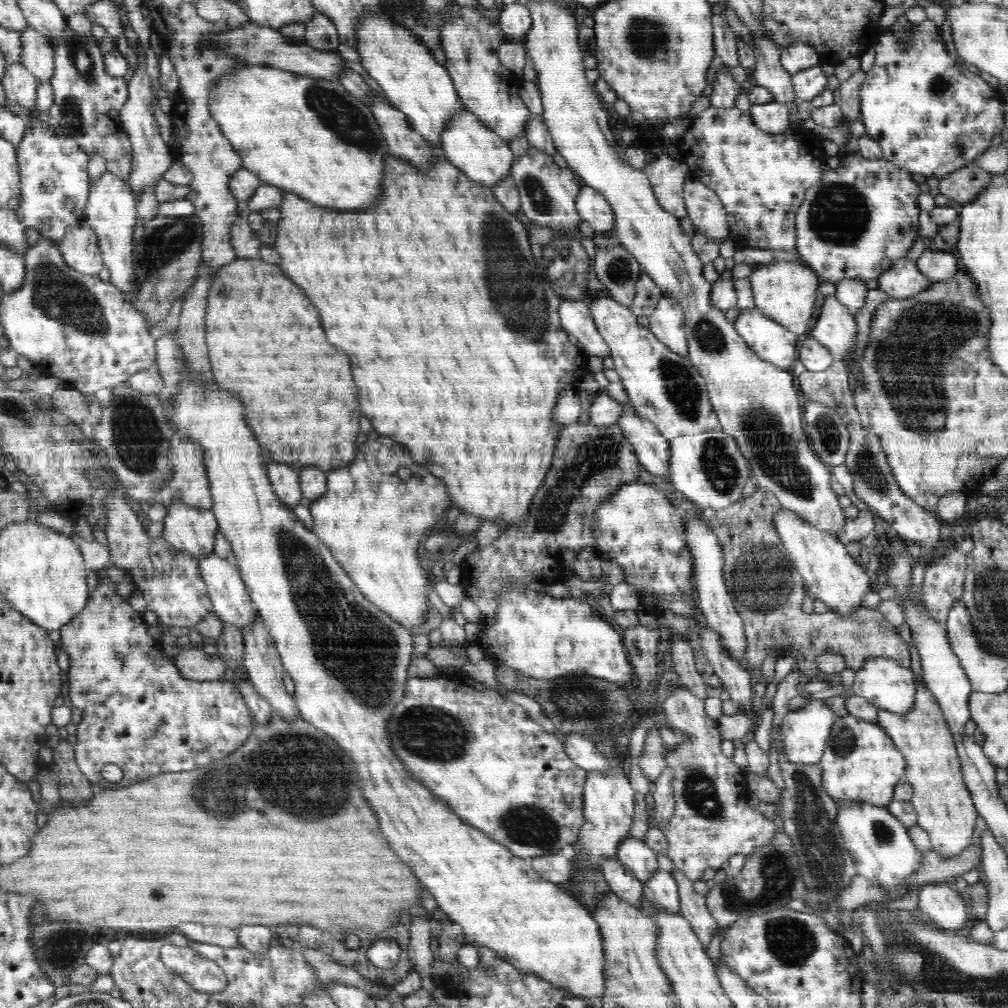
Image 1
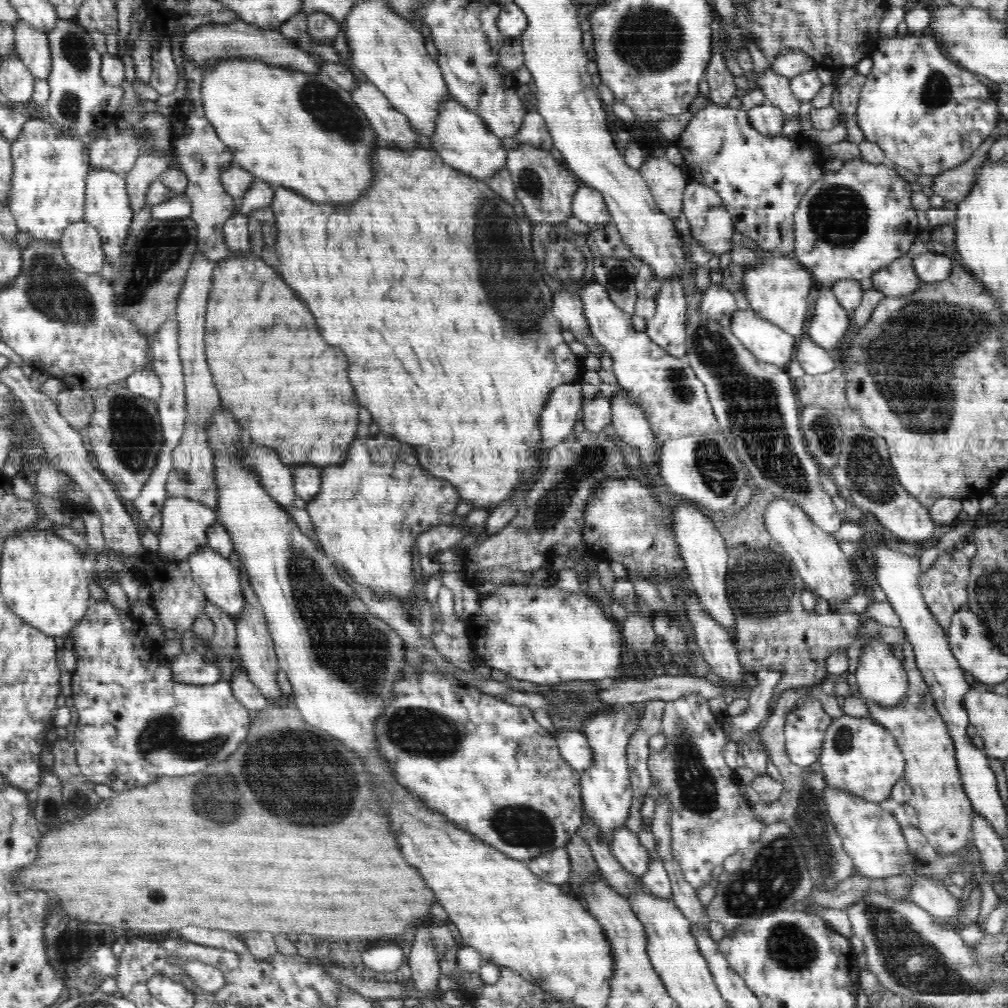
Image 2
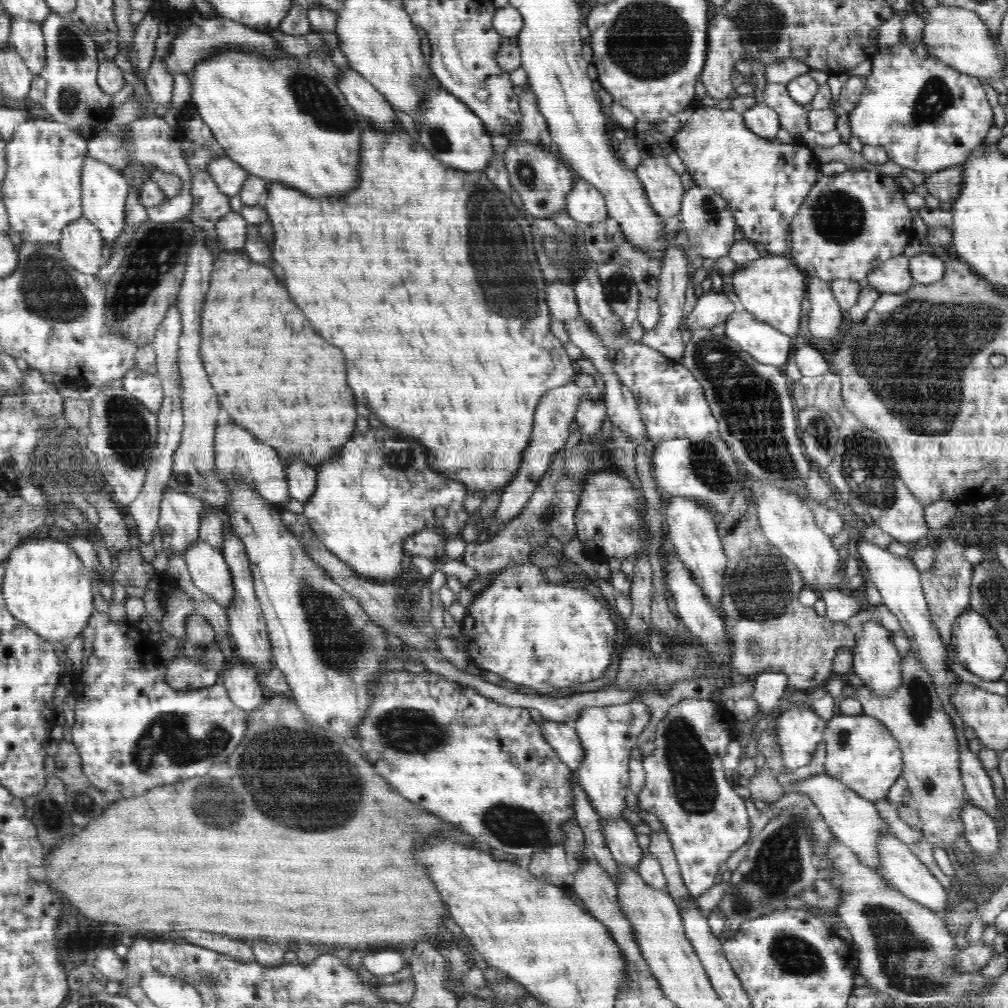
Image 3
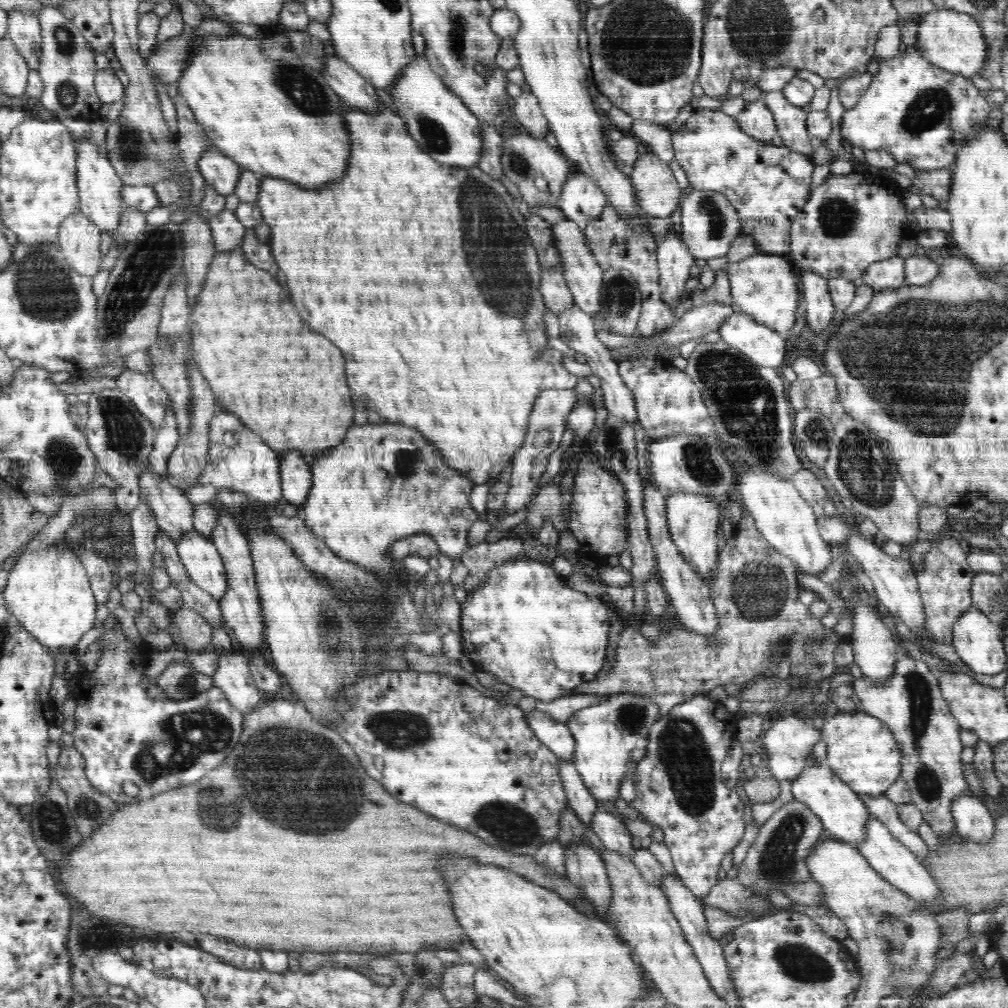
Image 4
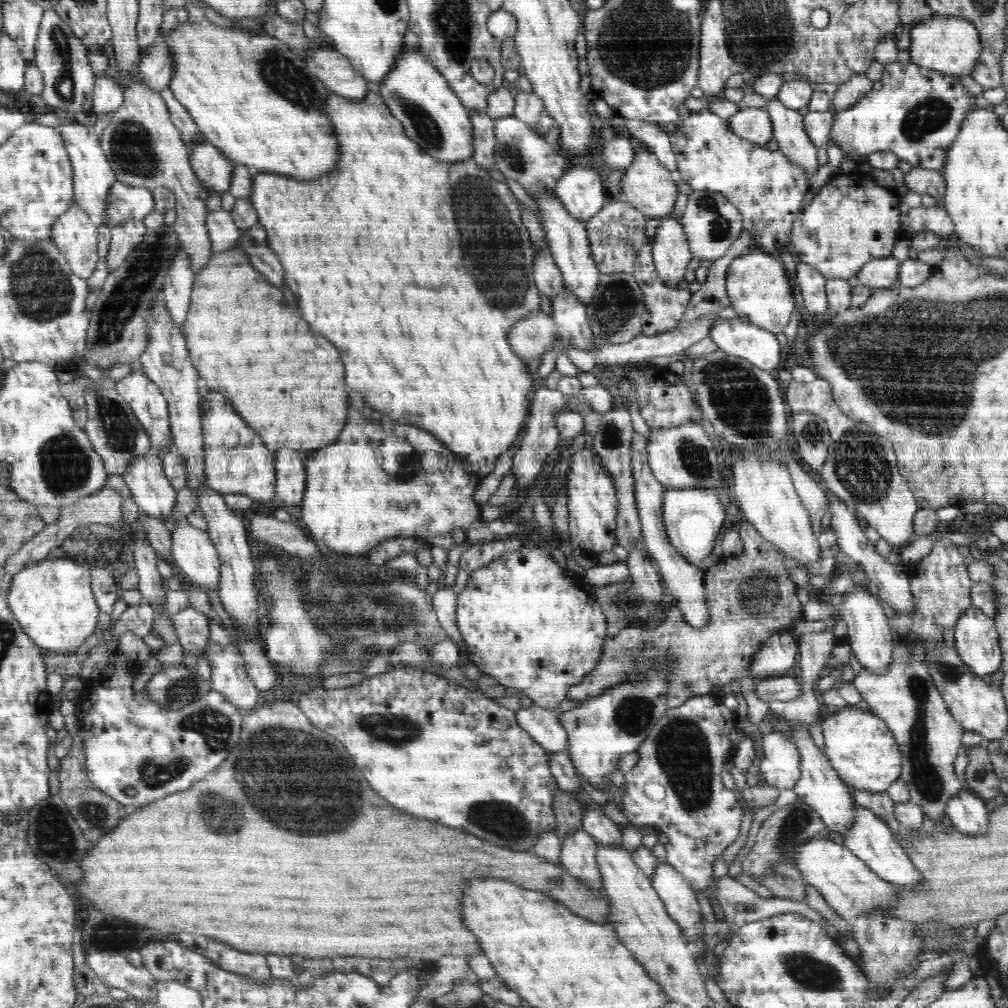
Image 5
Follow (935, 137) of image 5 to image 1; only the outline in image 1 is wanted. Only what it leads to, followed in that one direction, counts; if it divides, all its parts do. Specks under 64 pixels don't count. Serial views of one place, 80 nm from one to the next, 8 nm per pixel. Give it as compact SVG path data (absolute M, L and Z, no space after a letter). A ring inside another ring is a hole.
M927 18L919 25L916 25L915 31L905 39L908 41L908 45L903 49L898 45L900 39L894 38L892 33L889 32L882 32L874 42L875 61L872 68L865 72L867 77L864 84L861 86L860 114L865 126L865 134L880 144L882 158L884 160L893 162L896 166L905 168L912 174L923 174L925 177L936 177L940 179L966 166L969 162L974 161L978 155L990 147L990 140L992 140L992 137L1000 133L1005 127L1004 111L1002 108L1002 106L1004 106L1004 102L1002 101L1003 93L998 89L995 90L990 87L980 75L970 71L966 64L958 63L958 61L954 61L952 57L950 57L950 54L945 48L944 41L942 40L942 31L936 29L935 23L930 19Z

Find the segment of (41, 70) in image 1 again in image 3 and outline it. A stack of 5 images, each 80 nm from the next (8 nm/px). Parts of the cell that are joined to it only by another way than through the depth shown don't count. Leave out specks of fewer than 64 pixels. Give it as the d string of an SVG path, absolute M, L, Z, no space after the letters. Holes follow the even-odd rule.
M12 17L9 43L24 59L29 71L39 75L46 60L45 40L40 24L22 17Z

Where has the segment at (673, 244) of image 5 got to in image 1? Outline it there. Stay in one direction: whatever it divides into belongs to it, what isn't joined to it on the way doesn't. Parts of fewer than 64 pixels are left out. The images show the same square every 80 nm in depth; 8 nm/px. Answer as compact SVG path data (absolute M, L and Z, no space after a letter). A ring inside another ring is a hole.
M663 295L649 316L649 330L658 341L680 356L688 354L684 309L678 299Z

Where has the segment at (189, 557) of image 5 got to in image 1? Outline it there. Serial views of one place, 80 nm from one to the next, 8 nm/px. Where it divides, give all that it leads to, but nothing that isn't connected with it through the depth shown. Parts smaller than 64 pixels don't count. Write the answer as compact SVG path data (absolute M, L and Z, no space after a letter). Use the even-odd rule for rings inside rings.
M216 553L198 558L197 565L200 578L206 583L207 595L212 601L214 614L224 623L232 623L232 625L240 630L250 626L258 612L253 604L253 600L249 596L246 583L244 583L240 576L238 565L218 557Z

